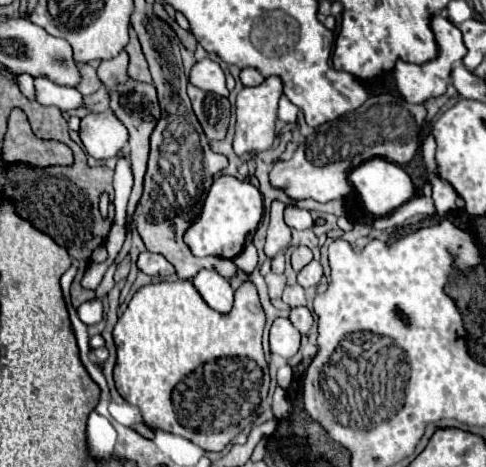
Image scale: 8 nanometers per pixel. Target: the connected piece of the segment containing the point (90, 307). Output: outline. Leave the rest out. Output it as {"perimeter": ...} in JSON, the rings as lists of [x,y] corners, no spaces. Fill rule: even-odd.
{"perimeter":[[[100,299],[84,301],[84,303],[78,307],[78,315],[80,315],[80,319],[82,319],[86,325],[94,325],[94,323],[102,321],[102,313],[104,313],[104,307],[102,307],[102,301],[100,301]]]}

